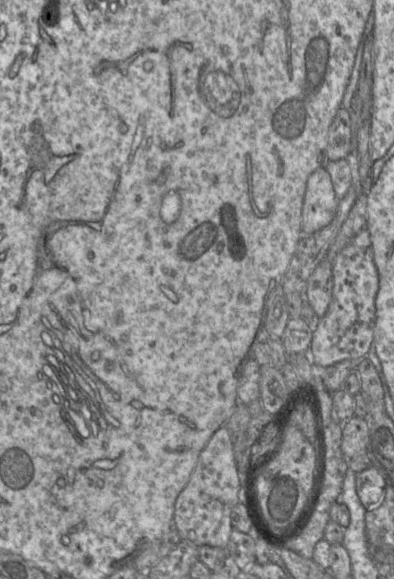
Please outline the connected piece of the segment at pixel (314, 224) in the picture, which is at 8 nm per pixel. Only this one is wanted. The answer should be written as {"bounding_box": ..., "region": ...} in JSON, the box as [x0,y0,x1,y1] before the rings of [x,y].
{"bounding_box":[301,167,338,234],"region":[[[317,167],[308,177],[302,201],[301,233],[313,234],[334,218],[338,197],[331,176],[324,167]]]}

